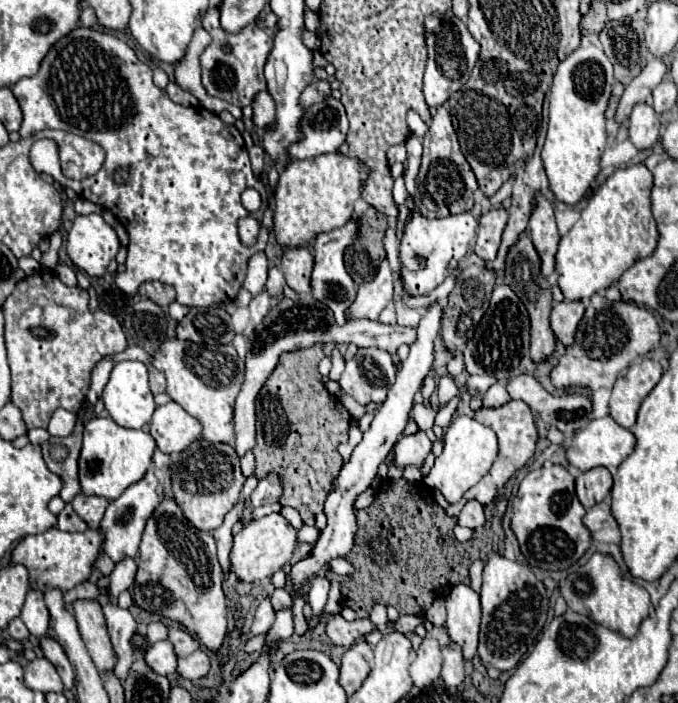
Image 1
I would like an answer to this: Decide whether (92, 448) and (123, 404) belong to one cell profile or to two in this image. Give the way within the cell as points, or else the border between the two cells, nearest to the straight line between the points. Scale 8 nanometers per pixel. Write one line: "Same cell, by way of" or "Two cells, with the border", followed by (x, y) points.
Two cells, with the border (109, 417), (111, 417), (117, 424), (119, 424), (119, 426), (124, 426), (125, 428), (145, 428)

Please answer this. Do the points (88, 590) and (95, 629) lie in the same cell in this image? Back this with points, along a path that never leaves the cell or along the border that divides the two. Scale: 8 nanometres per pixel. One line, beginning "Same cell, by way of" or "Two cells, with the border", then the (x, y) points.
Two cells, with the border (71, 610), (73, 607), (73, 602), (79, 601), (80, 599), (97, 599)

